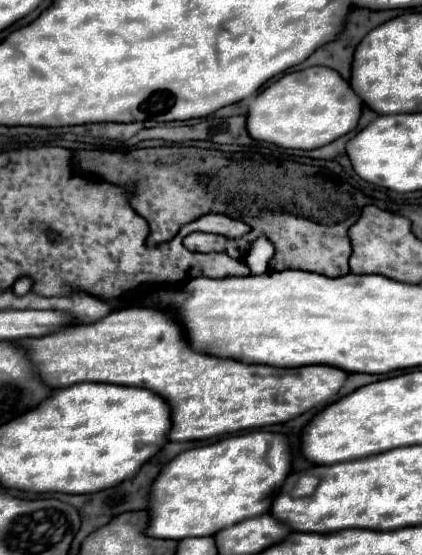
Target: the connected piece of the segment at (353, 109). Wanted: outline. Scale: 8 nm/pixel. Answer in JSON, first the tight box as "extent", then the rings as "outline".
{"extent":[247,67,361,149],"outline":[[[309,67],[283,75],[255,97],[247,113],[247,133],[255,141],[267,141],[283,149],[317,149],[355,129],[359,115],[361,99],[337,71]]]}

